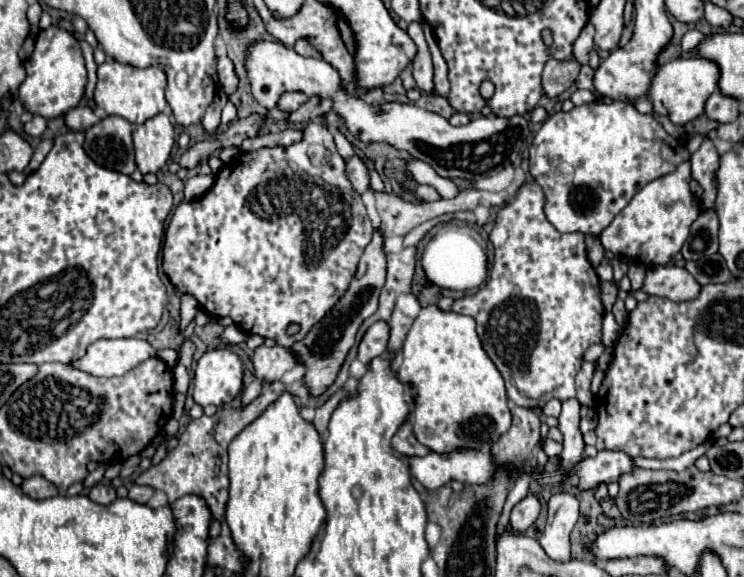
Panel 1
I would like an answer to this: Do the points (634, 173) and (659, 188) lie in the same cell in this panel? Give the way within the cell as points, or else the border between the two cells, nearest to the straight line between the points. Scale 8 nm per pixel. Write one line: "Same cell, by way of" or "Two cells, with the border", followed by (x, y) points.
Two cells, with the border (611, 223), (642, 187), (645, 187), (654, 179), (659, 179), (664, 177), (664, 175), (673, 173), (680, 166), (680, 163), (689, 162)

